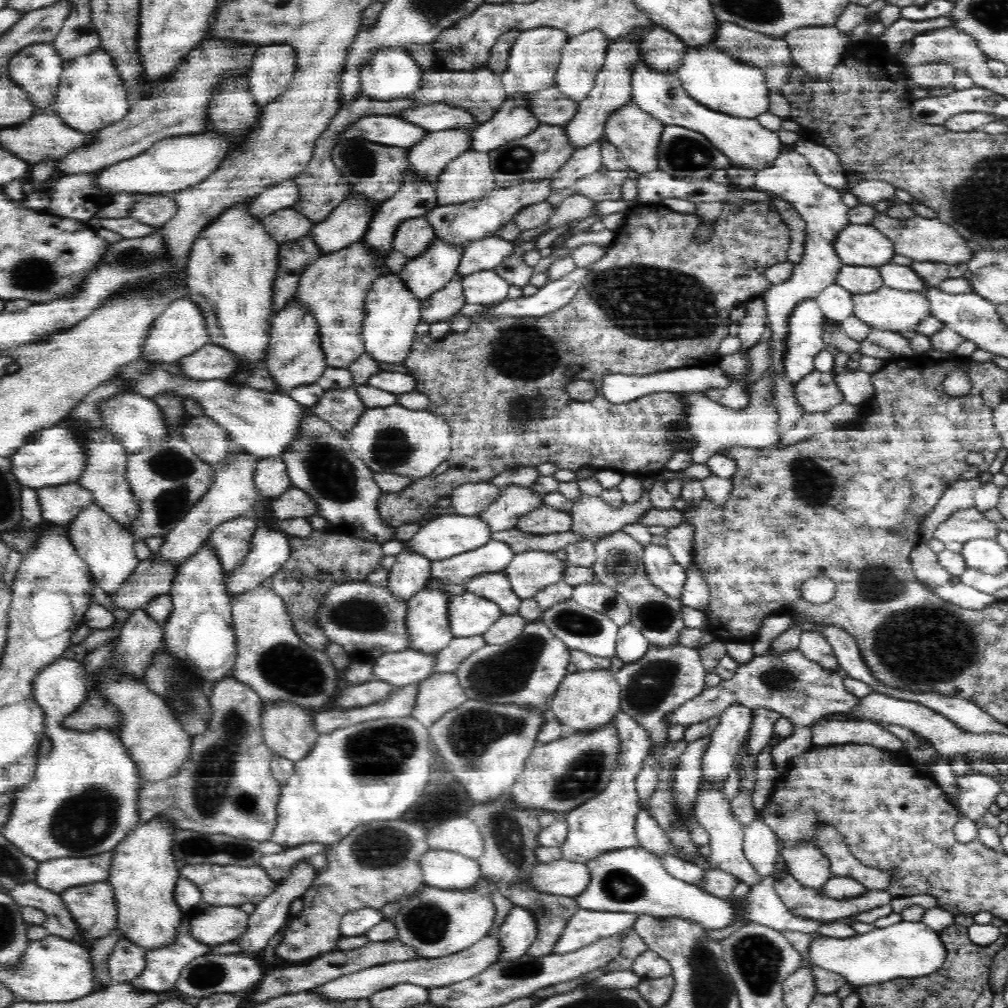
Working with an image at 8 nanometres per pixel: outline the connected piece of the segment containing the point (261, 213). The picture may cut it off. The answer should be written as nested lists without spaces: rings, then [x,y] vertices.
[[[290,179],[269,186],[264,193],[258,194],[248,202],[246,210],[250,217],[262,221],[278,210],[294,208],[299,199],[298,185]]]

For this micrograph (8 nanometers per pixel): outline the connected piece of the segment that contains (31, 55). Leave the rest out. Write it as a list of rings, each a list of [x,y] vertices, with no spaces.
[[[53,43],[31,44],[10,59],[7,74],[26,91],[33,106],[46,108],[55,101],[64,63]]]

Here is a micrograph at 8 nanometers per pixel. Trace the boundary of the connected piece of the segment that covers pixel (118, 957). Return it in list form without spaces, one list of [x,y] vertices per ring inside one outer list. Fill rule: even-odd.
[[[121,937],[108,960],[108,977],[112,977],[114,984],[127,984],[132,977],[141,973],[145,962],[146,951],[141,946],[132,944],[127,938]]]

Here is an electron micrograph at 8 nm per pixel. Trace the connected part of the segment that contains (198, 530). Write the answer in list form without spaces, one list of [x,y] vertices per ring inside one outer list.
[[[246,453],[240,454],[232,460],[227,460],[226,457],[226,460],[218,467],[216,480],[214,480],[213,486],[210,486],[209,492],[184,514],[176,523],[174,530],[164,537],[163,545],[159,551],[152,552],[149,558],[178,566],[178,563],[182,563],[184,559],[195,554],[195,551],[210,538],[212,530],[219,524],[244,516],[258,500],[258,489],[255,488],[253,482],[255,463],[258,460],[259,457]]]

